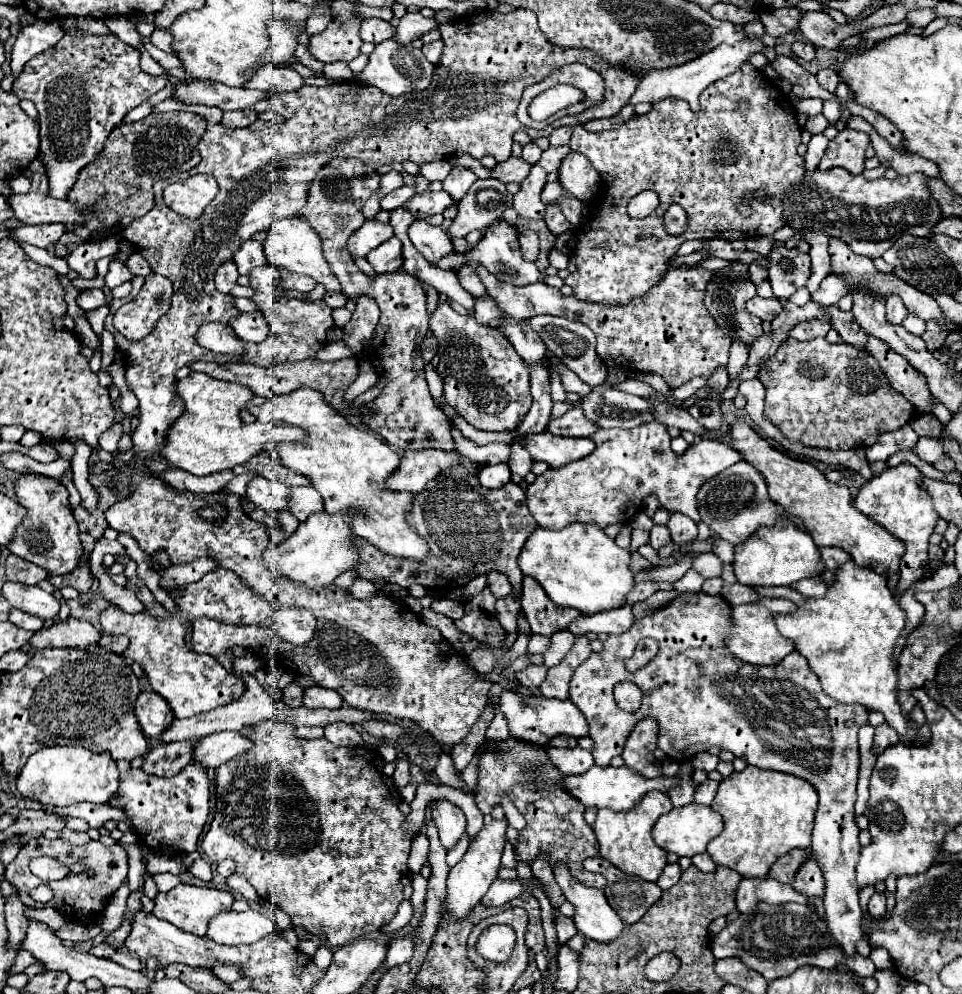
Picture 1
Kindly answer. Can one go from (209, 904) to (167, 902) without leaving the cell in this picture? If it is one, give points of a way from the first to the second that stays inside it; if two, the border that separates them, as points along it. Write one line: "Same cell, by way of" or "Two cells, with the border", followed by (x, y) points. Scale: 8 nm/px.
Same cell, by way of (187, 906)

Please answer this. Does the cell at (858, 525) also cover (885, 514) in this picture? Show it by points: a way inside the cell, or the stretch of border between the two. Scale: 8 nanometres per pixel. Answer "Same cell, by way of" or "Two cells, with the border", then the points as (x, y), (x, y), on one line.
Two cells, with the border (854, 495), (854, 507), (860, 513), (863, 513), (874, 523), (887, 529), (904, 544), (905, 551), (899, 566), (899, 578), (896, 580)

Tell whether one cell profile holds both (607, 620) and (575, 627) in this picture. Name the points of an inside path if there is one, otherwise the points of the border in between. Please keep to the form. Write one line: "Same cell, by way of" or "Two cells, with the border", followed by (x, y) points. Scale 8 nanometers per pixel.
Same cell, by way of (590, 624)

